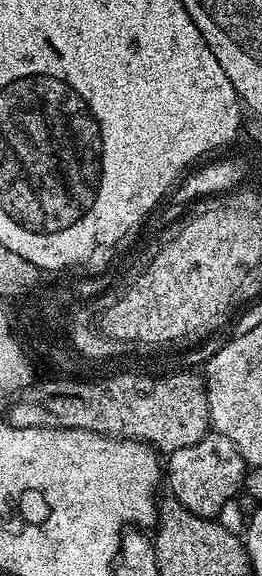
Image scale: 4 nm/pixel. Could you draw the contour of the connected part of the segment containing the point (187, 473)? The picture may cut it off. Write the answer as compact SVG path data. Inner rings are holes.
M215 430L209 431L207 436L194 442L194 446L182 446L182 450L174 450L166 456L166 488L172 491L169 492L171 499L186 506L186 510L205 518L216 518L226 502L237 498L238 493L244 487L245 473L244 459L242 454L238 454L234 442L230 442L230 438L226 438Z

